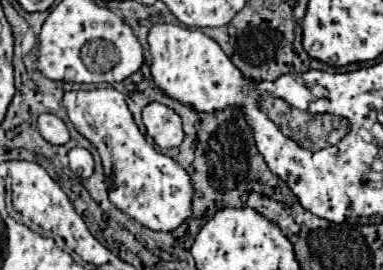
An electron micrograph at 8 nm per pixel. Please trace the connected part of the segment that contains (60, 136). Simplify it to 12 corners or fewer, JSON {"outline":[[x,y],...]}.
{"outline":[[51,112],[37,118],[37,128],[49,144],[69,140],[65,122]]}

